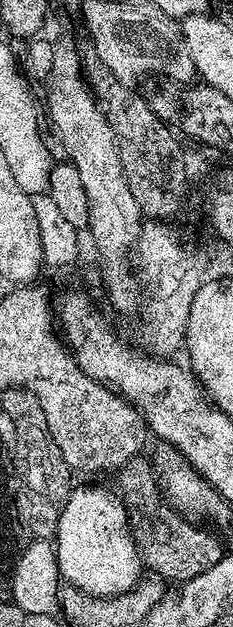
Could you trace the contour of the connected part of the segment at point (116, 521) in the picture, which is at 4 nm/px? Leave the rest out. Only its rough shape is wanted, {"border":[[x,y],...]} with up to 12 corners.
{"border":[[75,487],[54,537],[59,575],[91,597],[144,572],[127,505]]}

